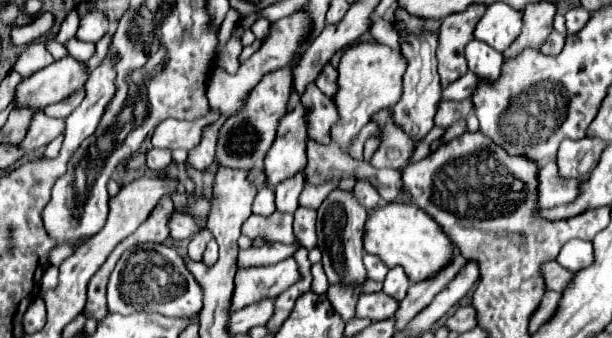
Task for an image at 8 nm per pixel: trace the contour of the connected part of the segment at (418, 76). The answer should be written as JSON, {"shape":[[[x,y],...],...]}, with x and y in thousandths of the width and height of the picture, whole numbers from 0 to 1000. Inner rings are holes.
{"shape":[[[690,95],[686,107],[667,107],[667,118],[654,118],[657,160],[667,178],[667,201],[660,213],[660,249],[657,249],[657,284],[642,314],[644,361],[660,379],[660,391],[681,420],[693,408],[706,373],[709,373],[709,337],[712,308],[719,302],[719,225],[712,213],[712,136],[716,136],[716,101]]]}

